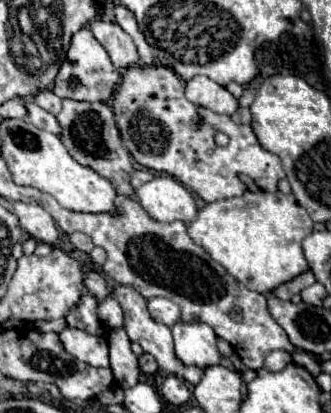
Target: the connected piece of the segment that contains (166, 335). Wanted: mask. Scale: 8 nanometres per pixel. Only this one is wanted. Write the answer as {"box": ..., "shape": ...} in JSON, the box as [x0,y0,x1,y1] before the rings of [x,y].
{"box":[114,287,206,385],"shape":[[[116,287],[114,289],[114,295],[116,295],[116,301],[120,303],[120,307],[124,309],[124,329],[130,337],[130,341],[138,343],[146,353],[150,353],[158,367],[166,373],[172,373],[172,375],[178,375],[182,379],[186,379],[190,385],[198,385],[198,379],[202,379],[202,371],[206,371],[206,367],[186,367],[176,355],[174,355],[174,339],[172,339],[172,331],[168,325],[162,325],[162,323],[156,323],[150,313],[148,313],[148,307],[146,307],[146,299],[134,291],[132,287]]]}

